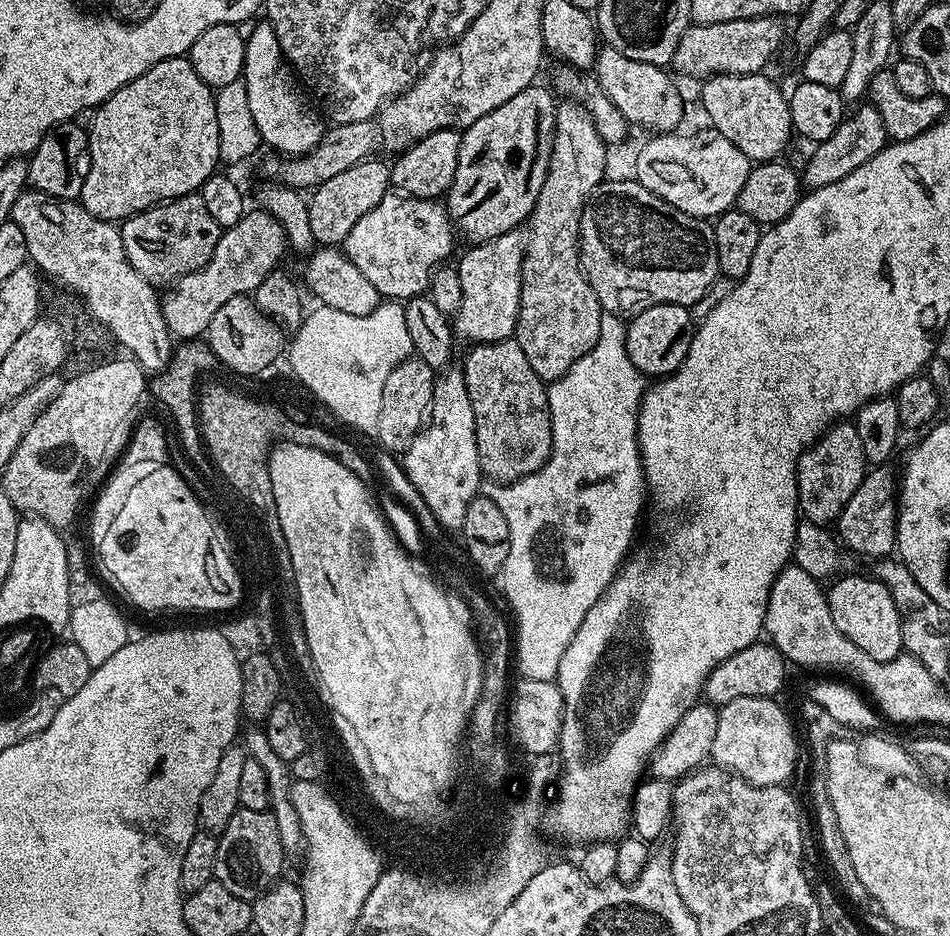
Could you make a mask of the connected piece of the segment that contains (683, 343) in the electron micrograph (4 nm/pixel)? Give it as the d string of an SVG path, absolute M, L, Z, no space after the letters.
M655 304L635 313L626 324L626 354L639 372L648 378L663 378L675 372L690 350L694 321L682 304Z

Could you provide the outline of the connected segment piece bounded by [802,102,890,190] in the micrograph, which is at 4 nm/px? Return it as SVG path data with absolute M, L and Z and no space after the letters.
M864 102L857 108L860 109L853 116L852 113L845 115L838 130L834 130L834 134L830 134L830 138L819 141L813 147L816 149L809 154L808 161L804 164L804 170L802 169L802 184L805 189L830 186L830 182L842 182L842 178L846 178L846 174L858 170L858 166L862 166L862 162L874 158L874 154L881 152L890 143L886 122L882 122L882 114L878 114L874 105L871 102Z

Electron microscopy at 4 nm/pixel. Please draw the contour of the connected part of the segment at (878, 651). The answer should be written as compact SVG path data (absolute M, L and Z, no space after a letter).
M868 574L843 576L841 575L835 581L837 584L832 589L829 587L826 592L830 614L834 614L834 626L838 626L838 630L842 630L842 634L846 634L846 638L850 638L854 646L858 646L858 650L866 650L870 658L878 662L890 662L904 652L902 622L894 606L894 598L890 596L890 590L886 590L881 580Z

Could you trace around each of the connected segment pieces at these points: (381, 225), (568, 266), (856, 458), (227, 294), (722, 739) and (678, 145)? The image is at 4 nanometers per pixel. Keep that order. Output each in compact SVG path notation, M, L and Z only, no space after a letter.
M392 190L346 234L342 251L362 270L381 297L392 302L407 302L413 296L427 293L432 273L452 252L452 232L454 221L443 203L419 200Z
M571 98L561 99L557 103L554 118L550 166L546 170L534 210L526 221L527 227L532 229L526 233L521 302L514 335L516 344L522 346L522 354L526 354L526 362L534 366L534 374L538 374L538 378L545 382L560 380L562 374L566 374L570 366L574 366L574 362L578 362L578 358L582 358L582 354L586 354L598 342L598 330L605 313L580 266L580 219L586 201L606 178L604 167L608 164L608 152L609 145L599 136L593 118L583 105Z
M837 422L811 444L796 462L796 481L800 499L800 516L807 523L828 526L839 521L846 502L864 481L866 461L862 454L862 441L858 439L855 423Z
M245 211L234 226L223 229L218 246L214 246L212 258L197 272L186 274L178 286L162 300L164 321L177 341L194 340L207 333L214 314L226 306L230 298L255 293L256 287L272 272L277 271L280 259L286 253L283 226L266 211Z
M734 698L719 709L717 734L710 760L715 767L724 769L734 776L740 776L754 786L783 785L788 769L798 760L796 754L796 732L792 720L775 699Z
M709 127L689 136L656 134L648 139L652 140L646 141L636 156L634 172L634 178L646 186L646 190L691 216L715 218L723 212L733 211L754 164L734 146L734 142L730 142L730 138Z

